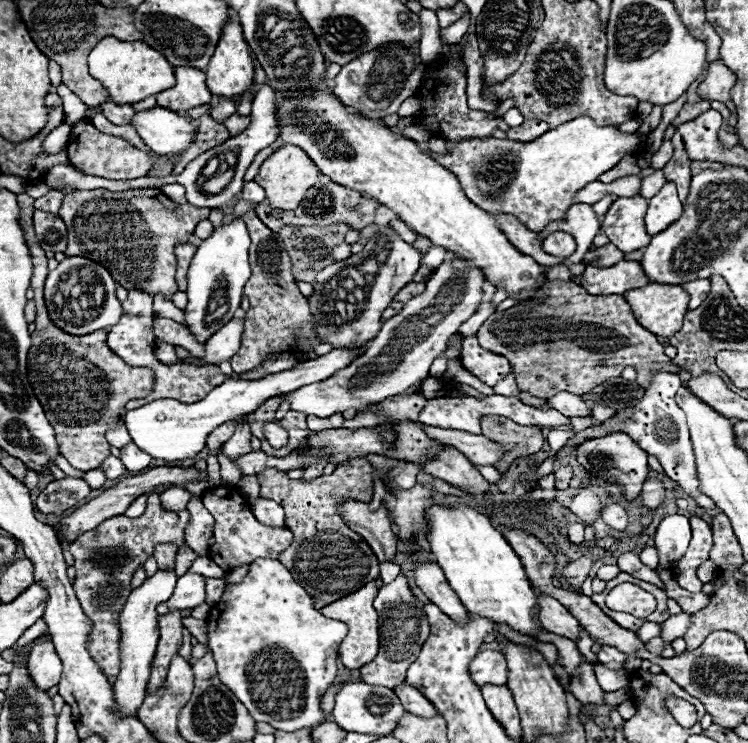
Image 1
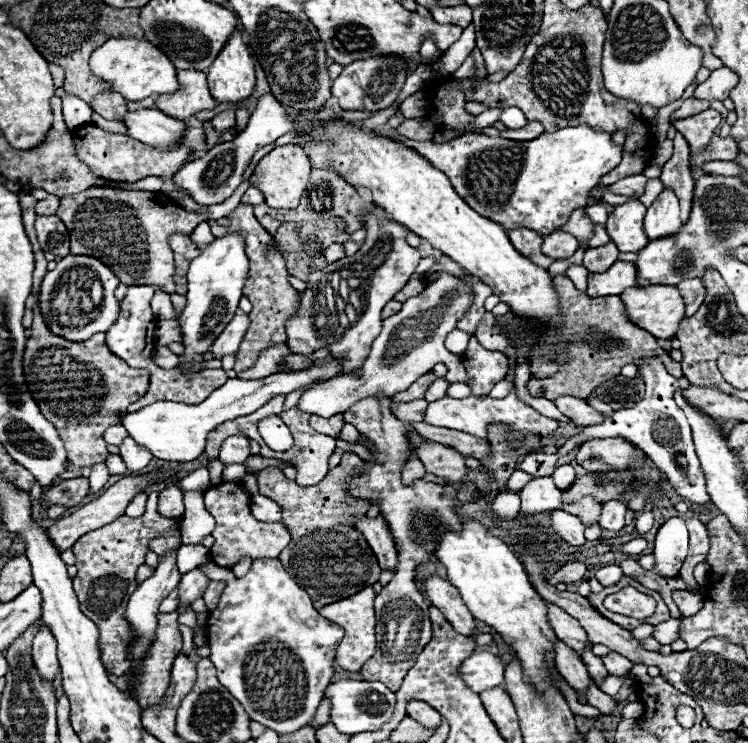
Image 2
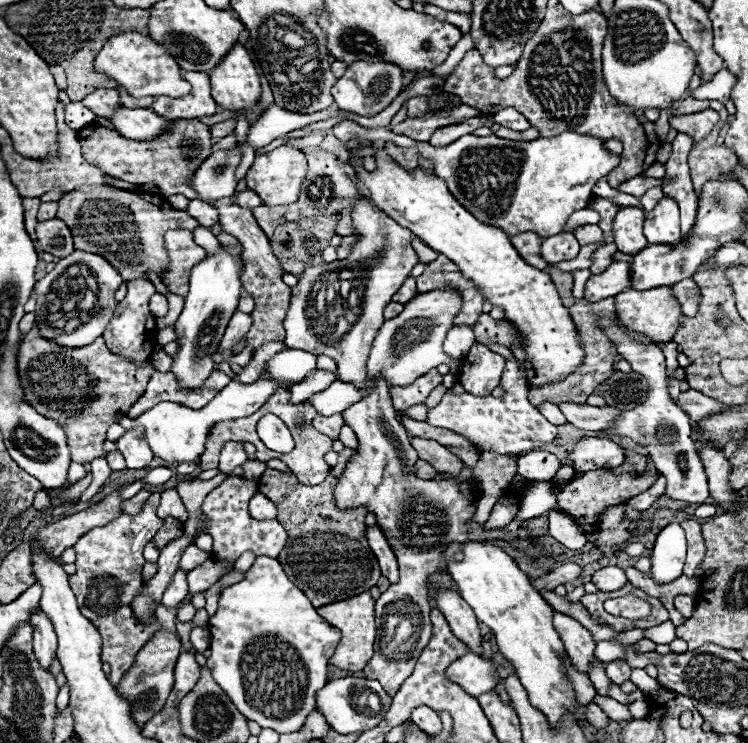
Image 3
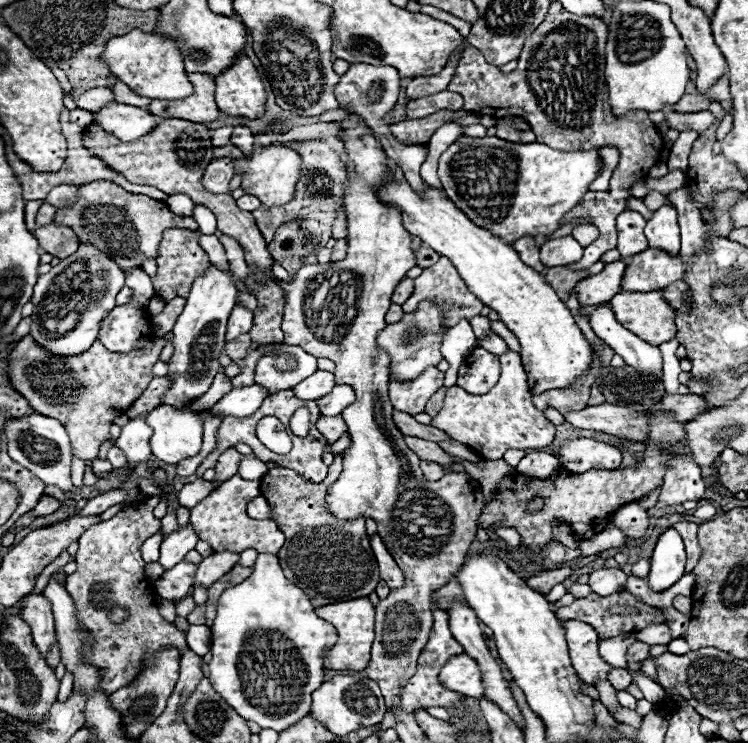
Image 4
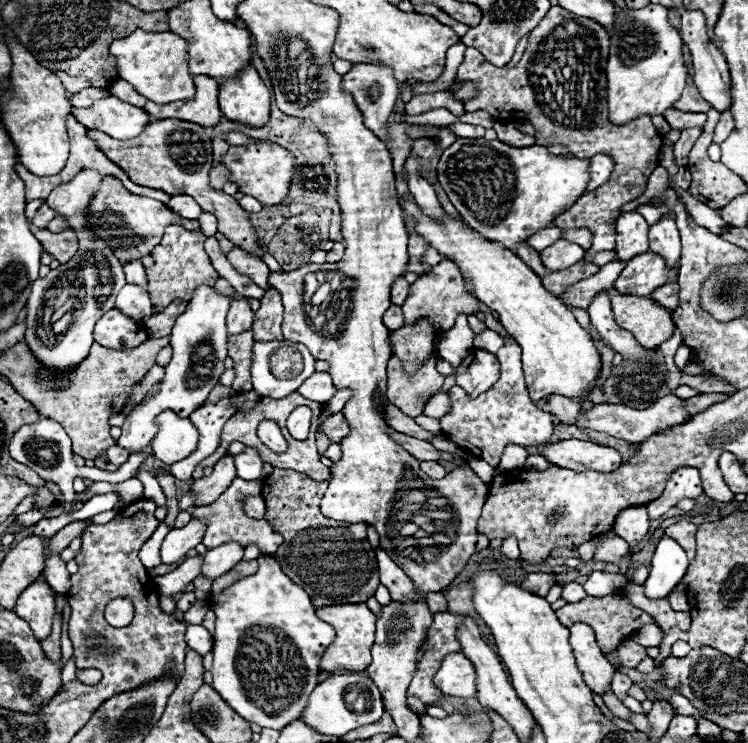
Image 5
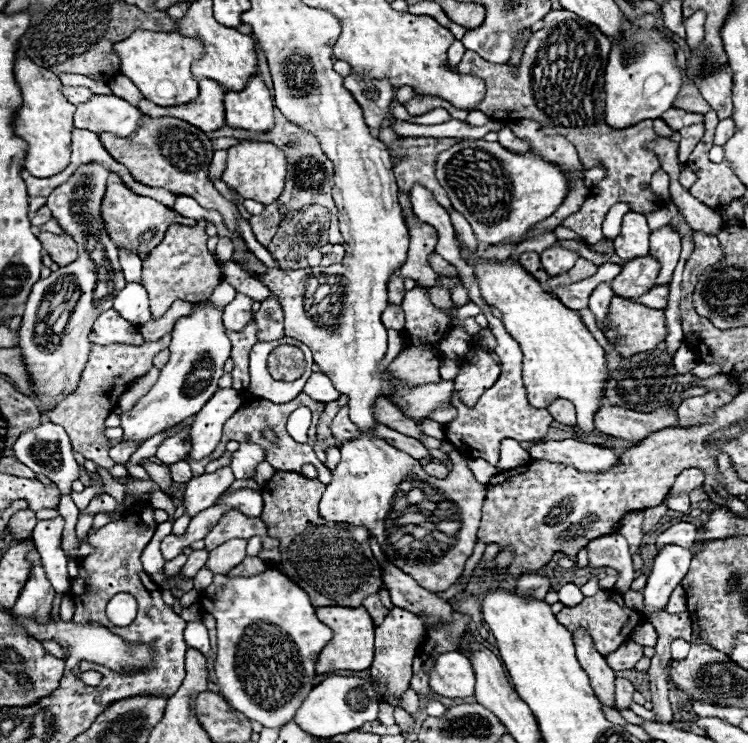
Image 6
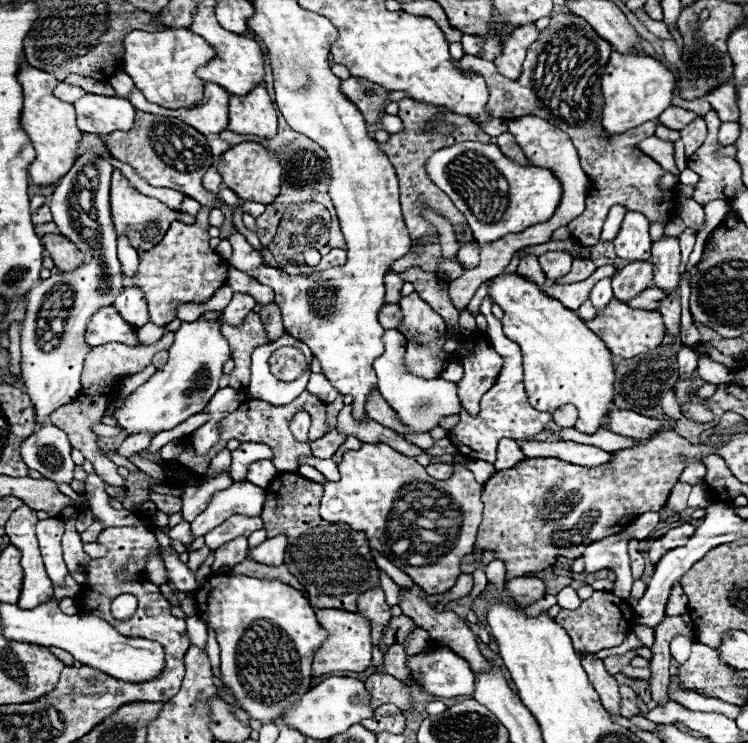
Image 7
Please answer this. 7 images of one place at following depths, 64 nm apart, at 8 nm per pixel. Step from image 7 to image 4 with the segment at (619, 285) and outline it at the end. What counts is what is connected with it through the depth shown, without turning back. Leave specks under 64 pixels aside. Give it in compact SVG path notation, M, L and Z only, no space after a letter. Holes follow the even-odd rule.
M648 248L634 254L628 260L624 274L624 290L628 292L652 292L660 290L676 280L682 280L688 264L680 254L672 256L666 250Z

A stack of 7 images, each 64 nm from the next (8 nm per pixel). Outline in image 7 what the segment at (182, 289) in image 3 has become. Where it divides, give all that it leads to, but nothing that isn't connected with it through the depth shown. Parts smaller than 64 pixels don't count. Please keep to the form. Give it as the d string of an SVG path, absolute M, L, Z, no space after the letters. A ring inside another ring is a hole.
M202 206L194 224L172 222L170 230L162 238L162 242L140 256L140 266L138 266L138 274L134 278L134 286L140 286L144 292L144 298L148 300L150 322L160 324L160 326L168 324L176 318L174 308L178 304L184 304L184 302L204 304L214 296L214 292L220 286L224 286L226 274L228 274L226 272L228 262L224 262L208 246L208 240L210 240L208 212L210 212L210 208Z

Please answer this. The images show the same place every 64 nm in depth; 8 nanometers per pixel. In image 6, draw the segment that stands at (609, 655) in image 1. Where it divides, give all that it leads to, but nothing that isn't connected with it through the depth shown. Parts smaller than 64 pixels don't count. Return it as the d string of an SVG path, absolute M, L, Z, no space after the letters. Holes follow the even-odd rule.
M616 678L616 706L618 708L630 708L634 686L626 678Z

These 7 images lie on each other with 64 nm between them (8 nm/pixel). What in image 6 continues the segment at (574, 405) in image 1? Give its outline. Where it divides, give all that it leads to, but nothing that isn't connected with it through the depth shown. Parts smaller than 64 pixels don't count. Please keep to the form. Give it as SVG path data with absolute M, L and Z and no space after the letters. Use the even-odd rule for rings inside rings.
M664 402L654 412L636 412L622 406L600 406L594 414L594 428L614 438L638 444L656 430L676 426L676 408L678 406L674 402Z

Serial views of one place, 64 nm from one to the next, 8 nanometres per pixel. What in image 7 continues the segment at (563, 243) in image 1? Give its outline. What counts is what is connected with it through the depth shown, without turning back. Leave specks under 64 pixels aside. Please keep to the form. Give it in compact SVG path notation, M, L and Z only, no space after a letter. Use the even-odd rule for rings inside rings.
M560 250L558 252L546 252L540 256L540 266L542 266L548 280L556 280L556 278L568 274L572 260L574 260L574 256L568 252L560 252Z

